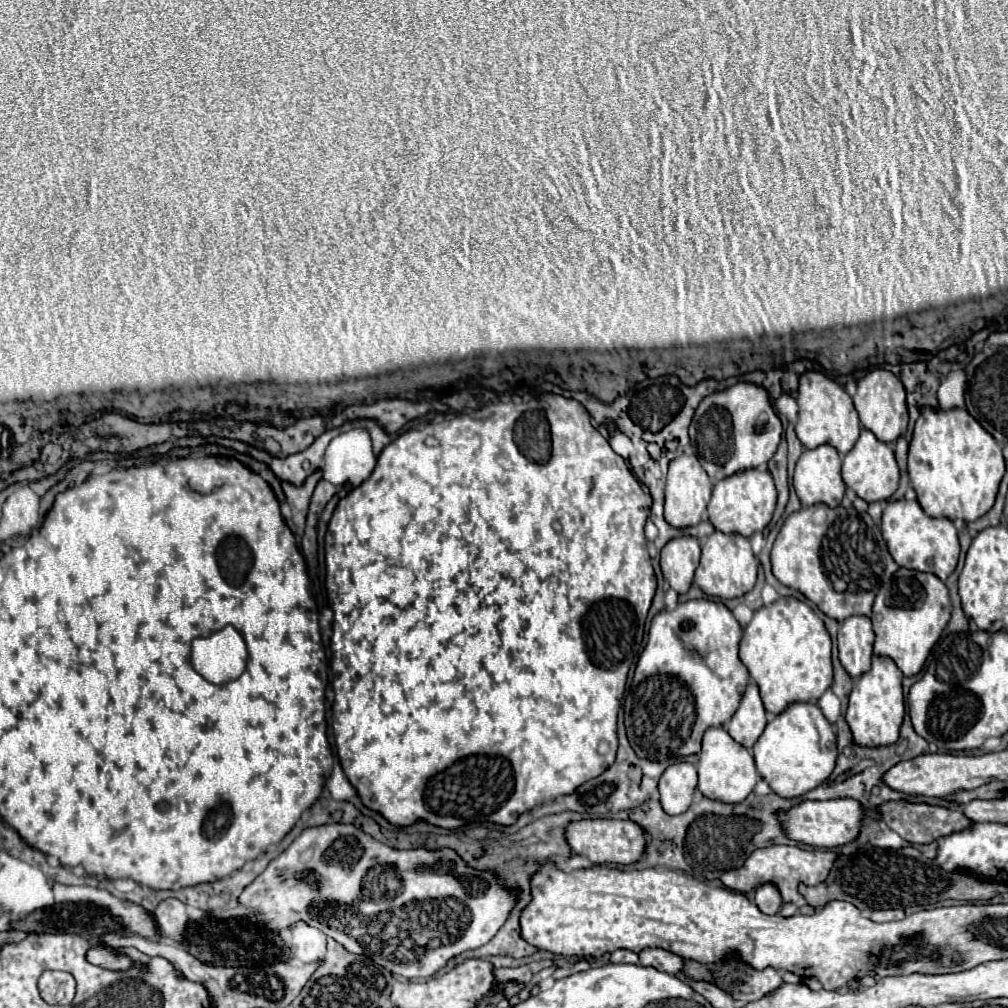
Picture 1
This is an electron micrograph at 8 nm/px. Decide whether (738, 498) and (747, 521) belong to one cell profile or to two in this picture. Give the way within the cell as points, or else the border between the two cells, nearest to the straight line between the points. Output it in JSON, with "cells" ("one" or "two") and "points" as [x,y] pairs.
{"cells":"one","points":[[744,510]]}

